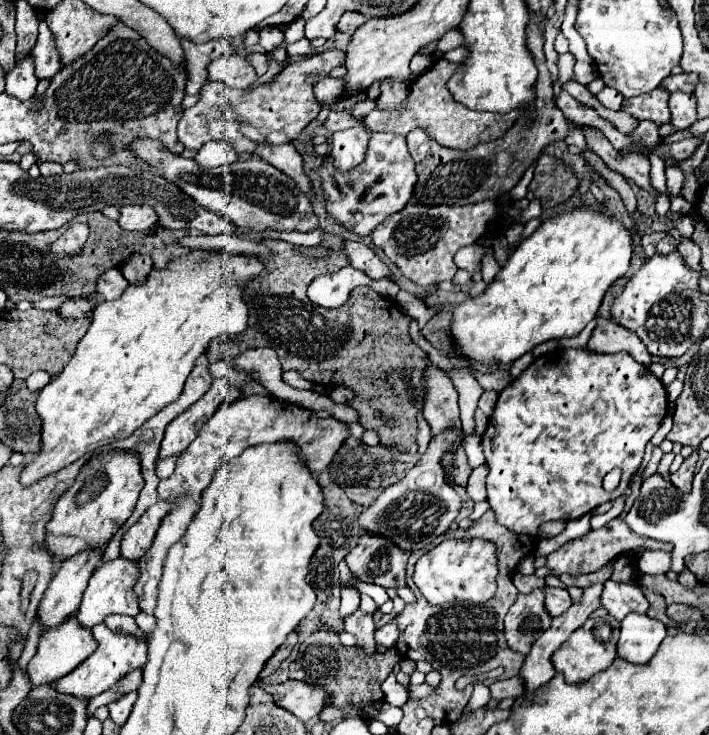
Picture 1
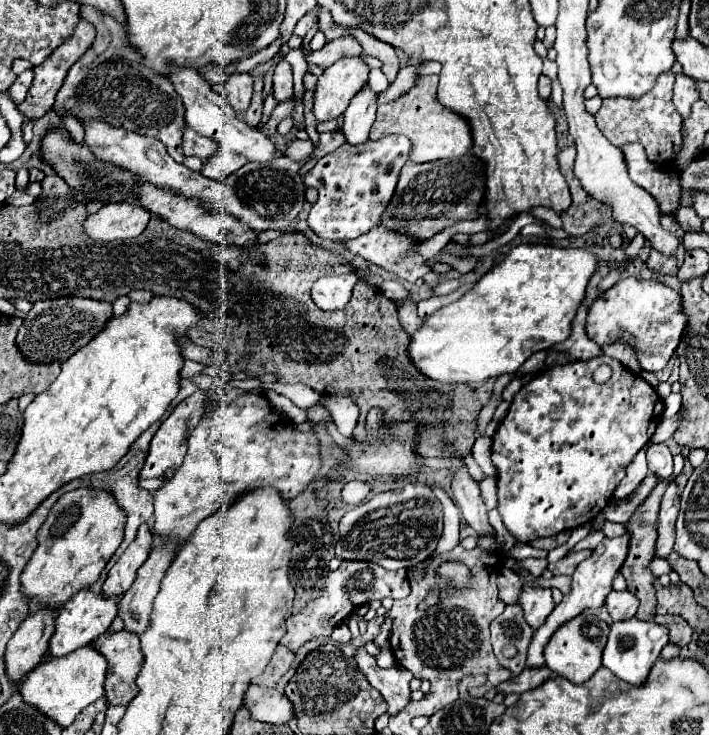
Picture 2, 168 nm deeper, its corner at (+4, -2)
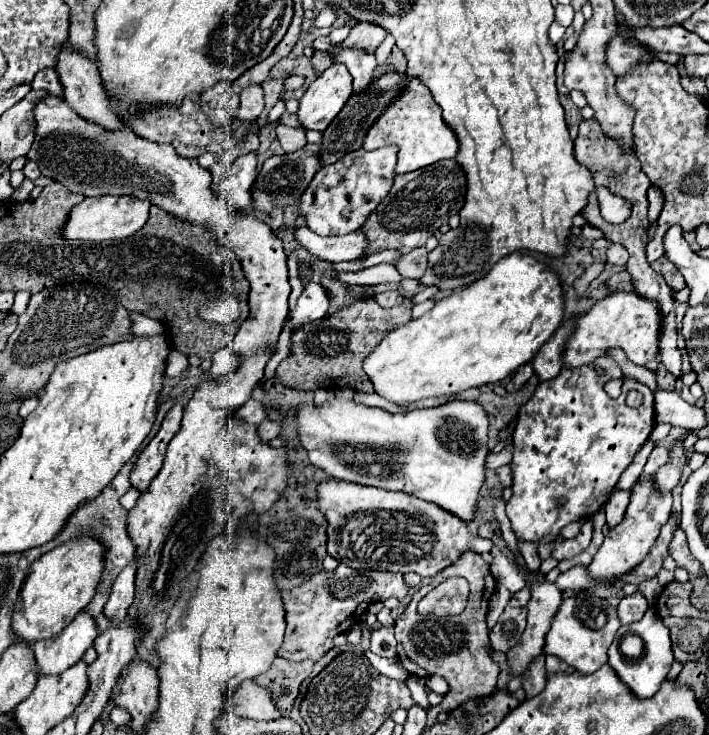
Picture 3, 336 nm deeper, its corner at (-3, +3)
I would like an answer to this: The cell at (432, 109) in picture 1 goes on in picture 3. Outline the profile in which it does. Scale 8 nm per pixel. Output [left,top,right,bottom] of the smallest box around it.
[365,80,459,174]

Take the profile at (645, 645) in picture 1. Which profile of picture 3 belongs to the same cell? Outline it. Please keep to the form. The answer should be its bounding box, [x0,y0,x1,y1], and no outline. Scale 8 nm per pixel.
[609,608,673,698]

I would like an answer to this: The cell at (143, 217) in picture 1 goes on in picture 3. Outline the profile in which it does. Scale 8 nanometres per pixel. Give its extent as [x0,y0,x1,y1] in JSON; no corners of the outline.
[63,196,149,242]

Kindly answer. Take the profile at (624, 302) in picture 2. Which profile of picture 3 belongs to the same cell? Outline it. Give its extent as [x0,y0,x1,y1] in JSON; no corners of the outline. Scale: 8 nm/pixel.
[563,292,661,368]

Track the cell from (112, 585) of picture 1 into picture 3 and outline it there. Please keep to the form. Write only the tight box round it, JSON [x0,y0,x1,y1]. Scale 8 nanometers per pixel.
[33,612,97,676]

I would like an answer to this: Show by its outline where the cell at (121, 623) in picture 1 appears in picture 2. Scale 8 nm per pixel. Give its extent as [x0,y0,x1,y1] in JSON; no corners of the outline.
[100,629,142,705]

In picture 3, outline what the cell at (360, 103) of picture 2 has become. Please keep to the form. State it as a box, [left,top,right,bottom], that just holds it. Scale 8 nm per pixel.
[313,36,375,92]

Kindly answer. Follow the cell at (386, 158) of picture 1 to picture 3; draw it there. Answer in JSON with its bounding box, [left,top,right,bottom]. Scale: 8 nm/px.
[299,146,397,236]

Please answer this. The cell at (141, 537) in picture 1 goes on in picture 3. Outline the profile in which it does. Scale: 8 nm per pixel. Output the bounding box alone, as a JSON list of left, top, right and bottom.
[103,560,137,620]

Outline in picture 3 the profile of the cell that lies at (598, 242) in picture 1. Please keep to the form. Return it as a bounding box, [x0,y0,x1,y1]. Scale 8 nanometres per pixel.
[363,252,563,406]

